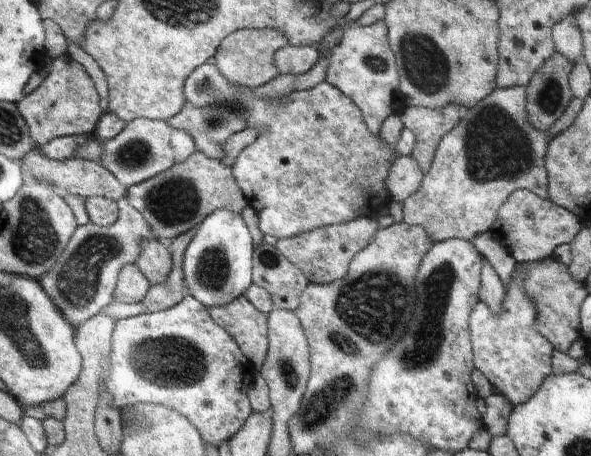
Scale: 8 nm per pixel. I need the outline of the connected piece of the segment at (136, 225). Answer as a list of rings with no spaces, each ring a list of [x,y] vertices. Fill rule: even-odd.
[[[125,198],[115,202],[119,208],[116,222],[110,226],[98,226],[91,222],[78,226],[67,247],[64,247],[62,257],[39,278],[39,285],[75,329],[114,301],[112,293],[119,270],[125,264],[136,263],[143,240],[155,238],[145,218]]]

